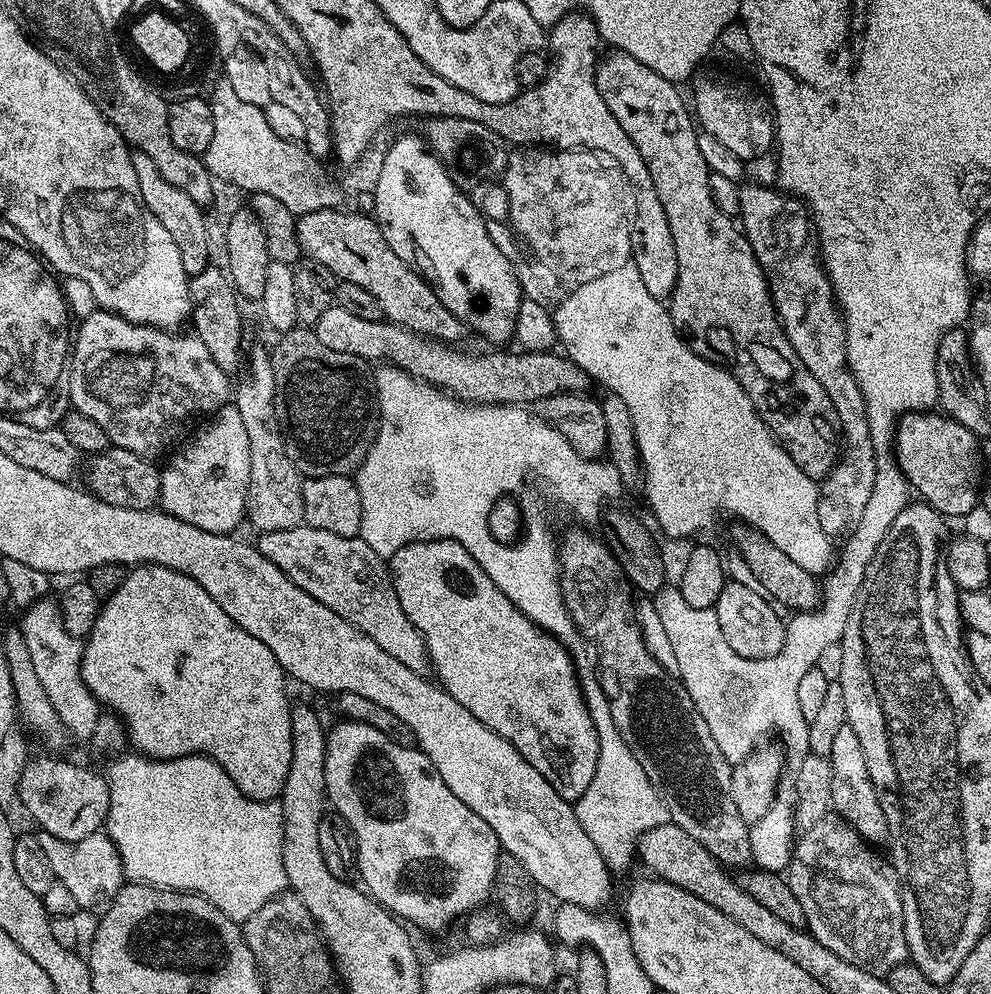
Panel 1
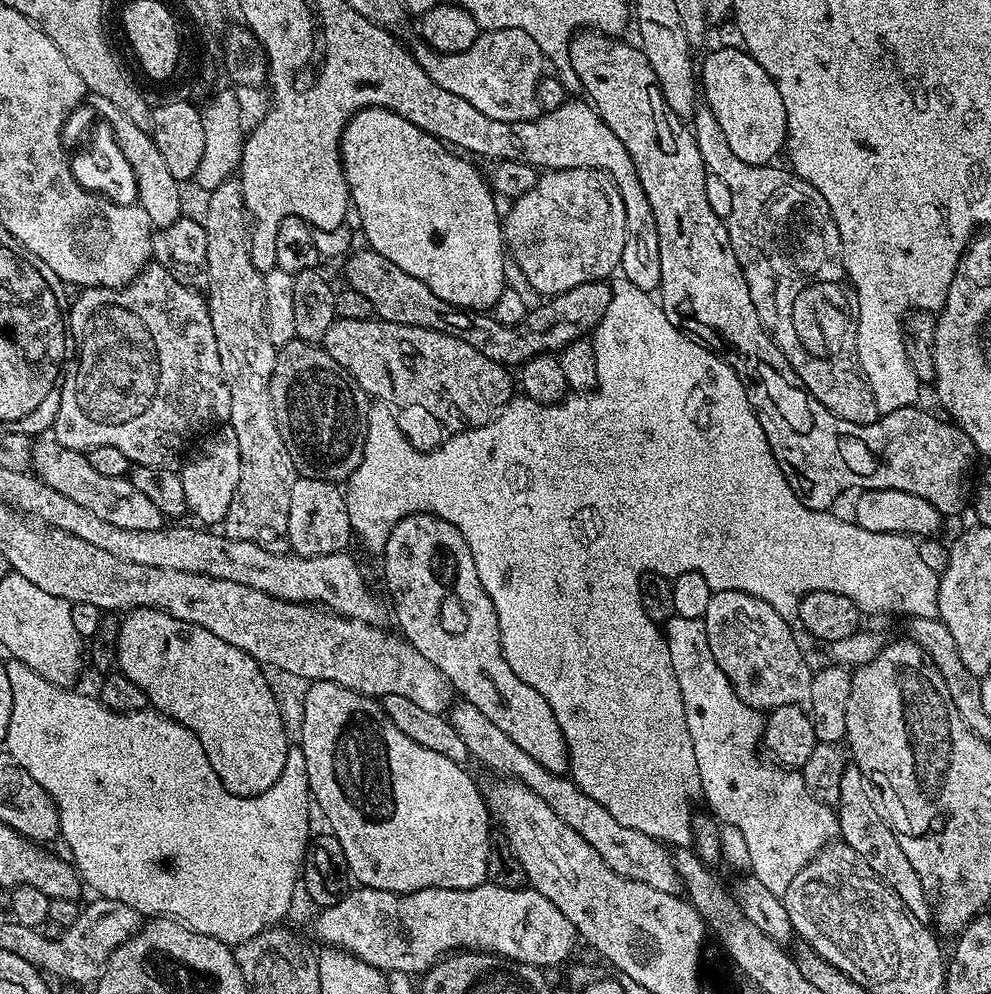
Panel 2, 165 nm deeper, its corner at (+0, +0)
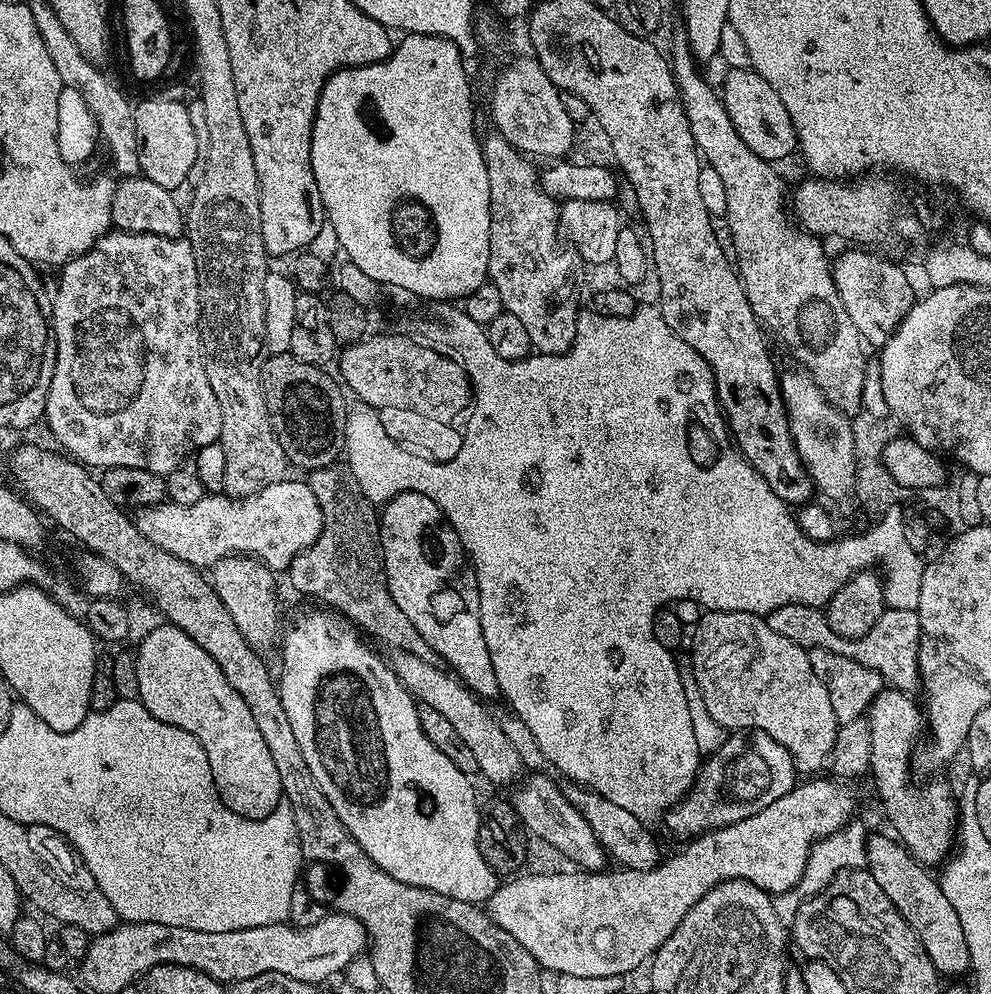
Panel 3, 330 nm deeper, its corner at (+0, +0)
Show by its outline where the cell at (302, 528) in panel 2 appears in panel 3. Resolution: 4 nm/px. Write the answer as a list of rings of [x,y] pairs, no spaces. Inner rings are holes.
[[[288,479],[275,480],[261,492],[243,498],[233,498],[227,494],[206,494],[198,502],[194,502],[194,506],[178,506],[171,502],[145,506],[135,513],[134,523],[141,535],[146,537],[155,548],[166,550],[166,554],[174,554],[174,558],[194,568],[208,570],[222,558],[243,554],[259,560],[267,568],[280,574],[292,565],[298,554],[314,546],[314,542],[322,534],[324,525],[322,506],[318,506],[318,498],[314,498],[312,487],[303,479]]]

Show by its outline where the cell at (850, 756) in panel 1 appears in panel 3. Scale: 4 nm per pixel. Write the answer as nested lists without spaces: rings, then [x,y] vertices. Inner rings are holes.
[[[869,835],[866,846],[867,872],[874,878],[874,882],[878,882],[878,886],[882,886],[886,898],[890,898],[898,914],[906,918],[910,930],[914,930],[918,942],[922,942],[941,977],[956,978],[959,972],[967,973],[970,961],[966,938],[962,934],[962,922],[954,906],[950,906],[950,898],[942,894],[939,879],[935,875],[931,876],[928,873],[931,871],[912,857],[903,844],[891,835],[888,836]]]

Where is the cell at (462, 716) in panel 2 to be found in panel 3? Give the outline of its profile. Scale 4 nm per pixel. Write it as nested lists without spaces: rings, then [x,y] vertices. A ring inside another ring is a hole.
[[[544,774],[525,775],[519,781],[520,789],[510,796],[510,803],[516,809],[525,829],[535,839],[537,836],[542,843],[549,844],[556,852],[561,852],[572,863],[569,865],[580,870],[603,869],[606,849],[600,844],[600,839],[594,834],[594,830],[590,830],[590,822],[586,822],[586,818],[582,818],[580,811],[566,798],[559,783],[556,785],[550,777],[540,775]]]

